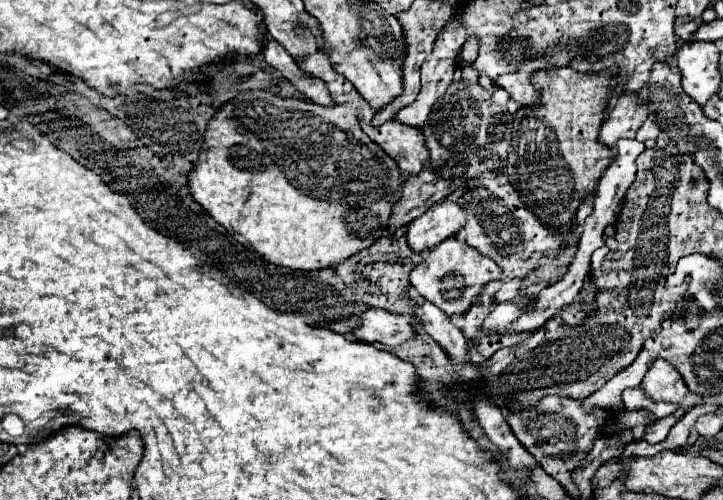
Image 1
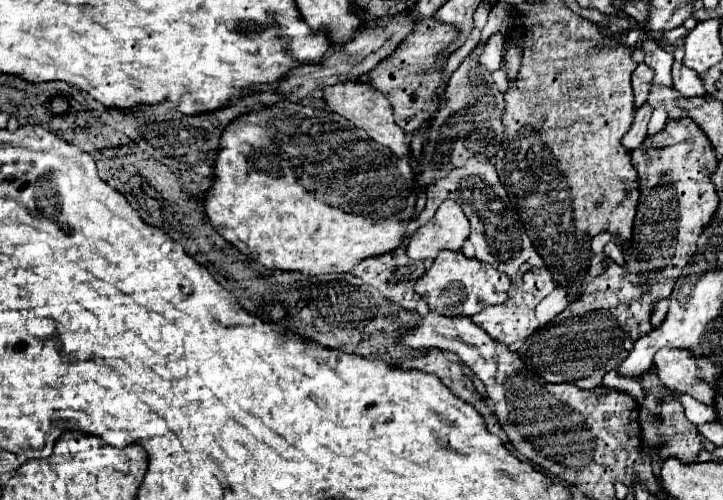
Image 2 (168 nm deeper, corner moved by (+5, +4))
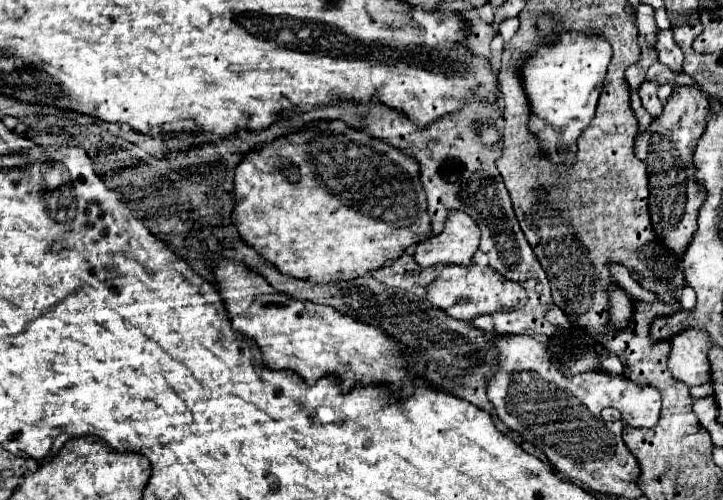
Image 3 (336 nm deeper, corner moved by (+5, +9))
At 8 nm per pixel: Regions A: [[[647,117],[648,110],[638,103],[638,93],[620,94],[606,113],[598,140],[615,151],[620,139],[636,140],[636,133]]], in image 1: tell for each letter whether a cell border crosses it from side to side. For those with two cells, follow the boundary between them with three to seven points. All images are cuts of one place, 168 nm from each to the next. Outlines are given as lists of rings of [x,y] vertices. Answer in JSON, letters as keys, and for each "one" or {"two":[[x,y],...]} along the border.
{"A":"one"}

